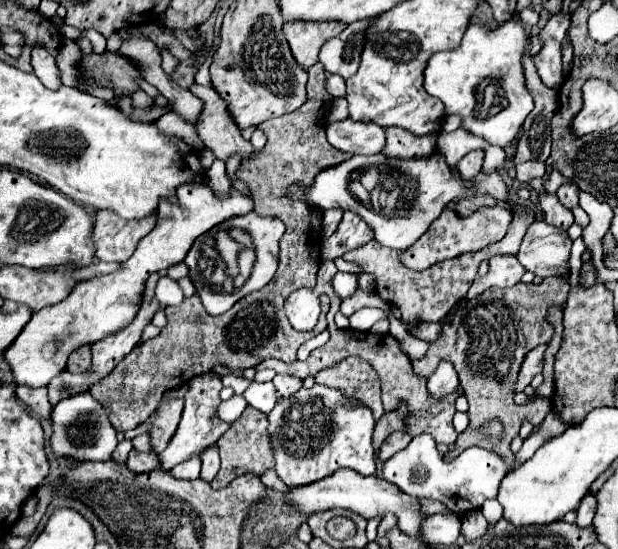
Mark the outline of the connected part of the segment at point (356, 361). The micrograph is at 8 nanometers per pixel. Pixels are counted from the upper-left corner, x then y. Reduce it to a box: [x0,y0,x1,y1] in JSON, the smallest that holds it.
[314,356,384,419]

